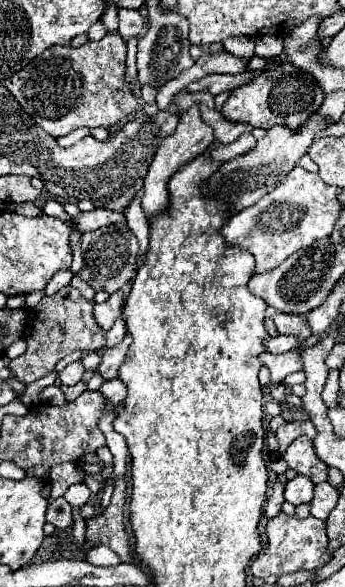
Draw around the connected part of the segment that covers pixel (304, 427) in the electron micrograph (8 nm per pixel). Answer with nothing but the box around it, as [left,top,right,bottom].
[277,420,317,454]

